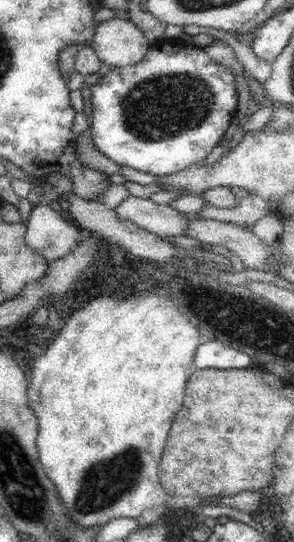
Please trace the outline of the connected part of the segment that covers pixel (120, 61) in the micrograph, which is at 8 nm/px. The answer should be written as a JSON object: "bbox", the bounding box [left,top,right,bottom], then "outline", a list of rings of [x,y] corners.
{"bbox":[90,17,151,68],"outline":[[[114,17],[97,26],[94,39],[91,41],[90,46],[94,49],[102,63],[110,65],[113,68],[138,63],[142,59],[142,55],[148,51],[151,44],[134,22],[128,22]]]}

